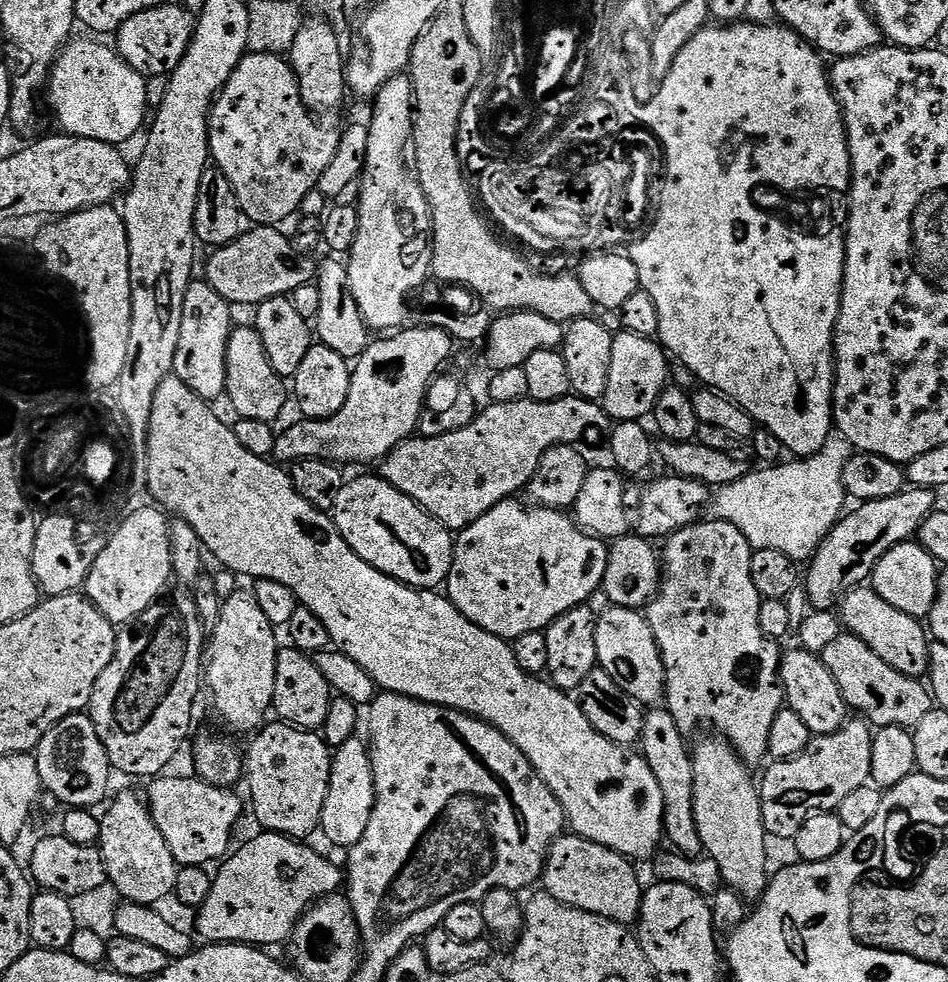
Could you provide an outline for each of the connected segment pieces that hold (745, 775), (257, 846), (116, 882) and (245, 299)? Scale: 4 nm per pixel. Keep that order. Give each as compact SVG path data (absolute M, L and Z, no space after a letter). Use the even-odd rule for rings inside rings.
M723 738L704 740L695 745L692 752L694 766L694 822L698 822L698 838L702 838L704 852L720 867L720 879L745 901L756 902L768 888L768 843L770 837L764 830L760 790L757 781L752 781L749 765L740 759L735 748Z
M261 831L260 836L248 840L240 849L237 847L219 865L212 876L210 894L206 902L195 913L196 932L205 945L209 944L250 944L269 946L268 944L287 945L296 924L308 913L308 909L327 896L335 896L341 891L346 876L332 860L327 860L320 852L315 852L308 842L283 836L277 832Z
M124 792L112 805L109 803L100 816L100 843L98 845L102 858L106 862L108 884L116 887L116 892L127 903L159 905L159 900L171 897L176 891L176 874L178 865L174 854L170 854L170 846L166 846L166 838L162 838L162 830L154 826L152 809L143 795L135 796L132 792Z
M252 226L241 231L235 240L223 246L217 247L216 252L208 260L208 273L206 279L210 286L214 286L214 290L218 290L218 294L222 294L222 298L226 298L228 303L235 306L238 304L261 304L275 296L288 296L294 290L298 290L298 286L306 286L313 283L318 276L317 261L312 261L311 255L299 252L291 242L287 235L280 233L281 229L276 226Z

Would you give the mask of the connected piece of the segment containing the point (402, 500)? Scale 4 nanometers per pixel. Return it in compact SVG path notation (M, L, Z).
M379 474L356 476L353 480L351 477L344 483L342 494L338 494L336 499L334 519L336 529L342 534L342 538L346 538L350 550L354 550L354 554L358 554L362 562L370 562L374 570L394 578L399 584L421 590L436 590L447 581L452 565L453 533Z

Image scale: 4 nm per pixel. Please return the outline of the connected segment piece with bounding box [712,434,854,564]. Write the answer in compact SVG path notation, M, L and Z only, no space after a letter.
M828 436L822 450L812 456L750 470L737 482L717 489L713 513L741 530L753 551L779 550L797 564L809 561L845 511L844 466L853 452L843 436Z

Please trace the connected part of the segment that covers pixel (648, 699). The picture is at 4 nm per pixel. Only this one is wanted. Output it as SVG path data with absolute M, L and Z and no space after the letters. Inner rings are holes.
M615 606L605 607L605 612L601 611L596 618L596 633L594 634L594 646L596 647L596 662L599 671L610 674L610 678L614 678L614 682L618 682L618 686L622 686L622 690L626 690L626 694L630 694L638 701L638 703L645 706L656 706L664 700L664 663L662 662L662 654L658 650L658 642L654 638L654 634L648 625L647 615L643 611L634 608L617 608Z

